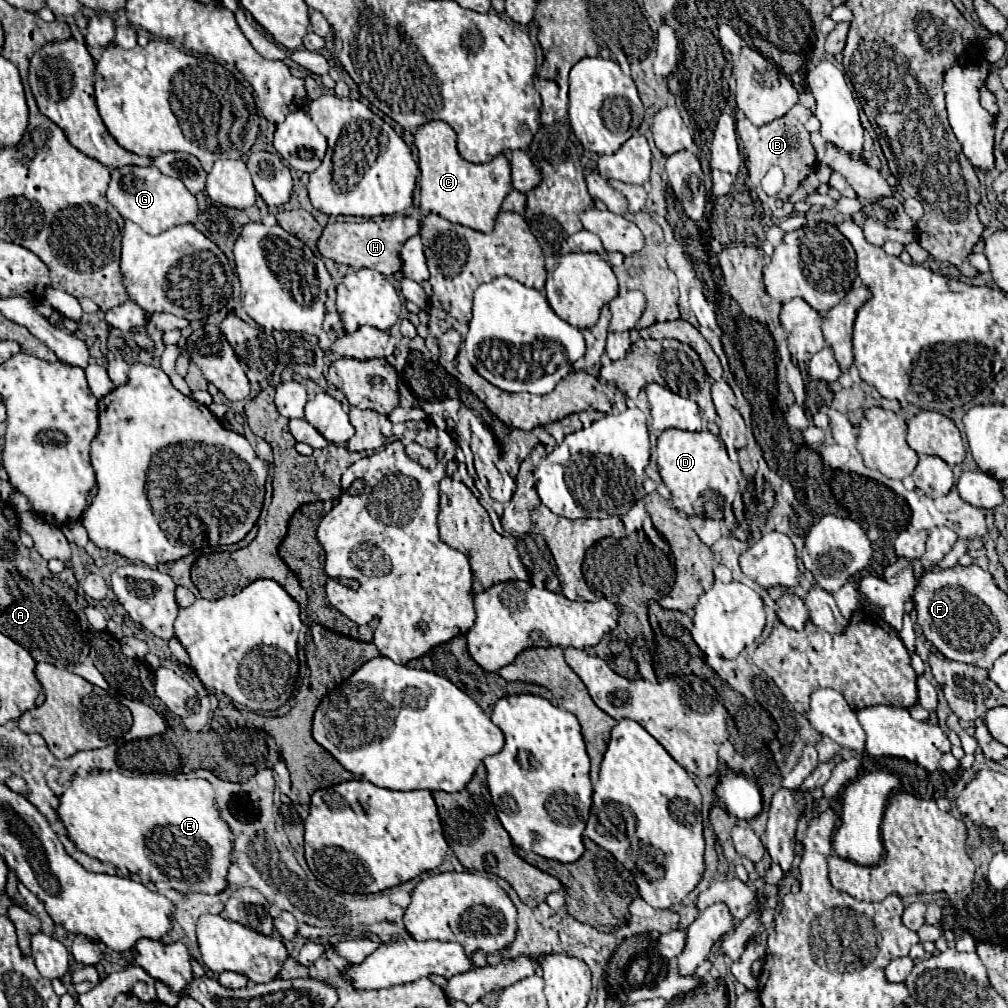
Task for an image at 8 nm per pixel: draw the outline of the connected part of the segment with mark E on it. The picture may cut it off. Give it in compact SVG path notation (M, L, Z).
M95 770L87 776L75 774L71 784L59 796L57 816L77 850L101 862L109 862L115 868L127 868L137 876L149 876L153 882L167 882L179 892L217 894L227 886L225 874L231 864L231 832L229 826L219 818L213 788L207 780L177 780L175 776L159 772L123 776L119 772Z

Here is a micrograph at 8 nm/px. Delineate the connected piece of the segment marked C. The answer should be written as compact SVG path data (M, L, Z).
M427 122L415 132L421 170L421 208L435 212L441 218L479 232L491 232L501 202L511 190L511 170L505 154L499 154L487 164L471 164L457 152L455 132L447 122Z

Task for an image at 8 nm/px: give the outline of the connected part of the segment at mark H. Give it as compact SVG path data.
M381 216L381 218L371 218L363 222L331 222L325 226L323 236L317 242L317 248L321 256L331 258L335 262L347 264L355 270L359 268L371 268L377 270L385 276L397 274L401 270L401 258L399 252L403 244L419 234L419 220L411 216Z

